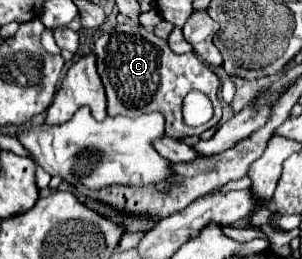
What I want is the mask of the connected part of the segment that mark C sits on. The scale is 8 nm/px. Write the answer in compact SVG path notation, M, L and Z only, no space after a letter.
M131 23L125 25L117 25L111 31L105 31L97 41L95 41L95 57L97 57L97 69L99 69L99 77L105 85L107 91L107 113L113 115L127 115L133 117L133 109L141 109L141 113L149 113L149 111L159 111L165 115L165 135L173 137L173 139L185 139L189 135L199 135L203 131L203 127L189 127L183 121L183 99L189 91L201 91L205 93L215 109L215 117L209 125L217 125L221 119L221 99L218 97L218 89L221 85L217 75L195 55L195 53L185 53L185 55L177 55L169 49L167 41L159 39L153 35L153 29L149 27L137 27Z

